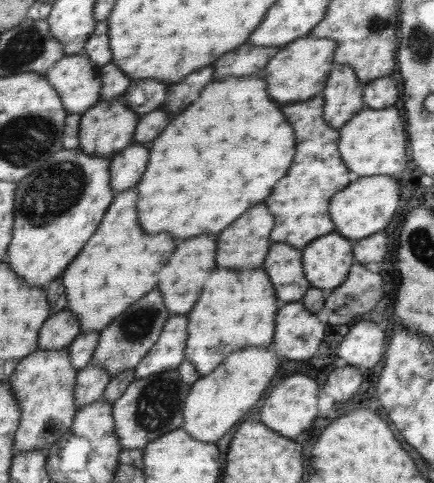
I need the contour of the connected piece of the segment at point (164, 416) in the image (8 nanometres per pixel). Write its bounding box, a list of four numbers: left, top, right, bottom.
[112,369,190,452]

